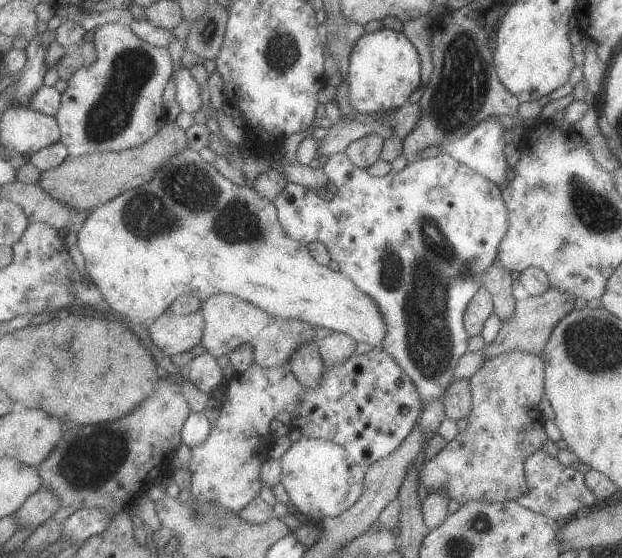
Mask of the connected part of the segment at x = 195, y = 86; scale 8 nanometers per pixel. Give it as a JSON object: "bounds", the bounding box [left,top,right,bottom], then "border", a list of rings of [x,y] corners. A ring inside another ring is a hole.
{"bounds":[174,67,205,114],"border":[[[182,67],[174,77],[177,89],[176,98],[182,110],[194,114],[203,109],[205,107],[203,87],[192,69]]]}

